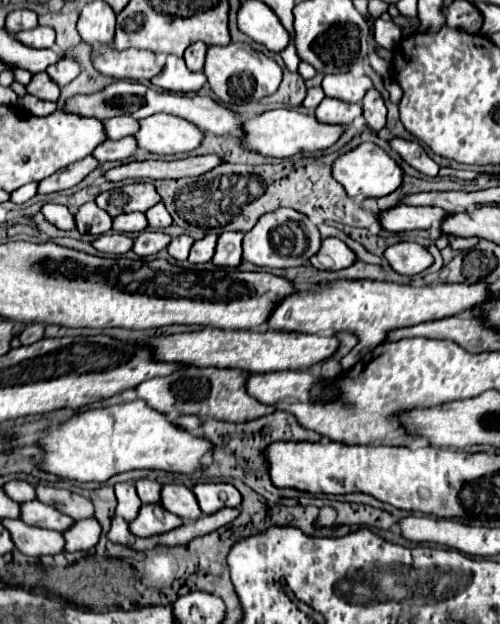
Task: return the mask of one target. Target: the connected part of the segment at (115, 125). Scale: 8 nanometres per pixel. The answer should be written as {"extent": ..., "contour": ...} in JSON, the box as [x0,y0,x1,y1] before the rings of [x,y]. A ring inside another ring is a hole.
{"extent":[103,115,137,139],"contour":[[[119,115],[119,117],[111,117],[111,119],[103,121],[103,127],[107,129],[105,135],[107,135],[109,139],[121,139],[121,137],[131,135],[131,133],[137,129],[137,121],[131,119],[131,117]]]}

